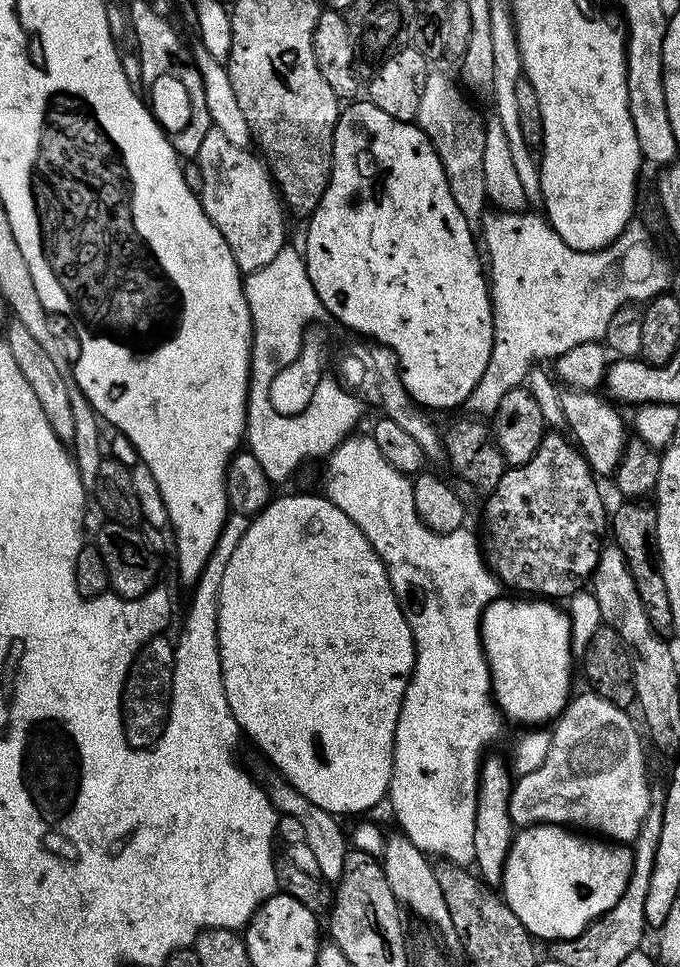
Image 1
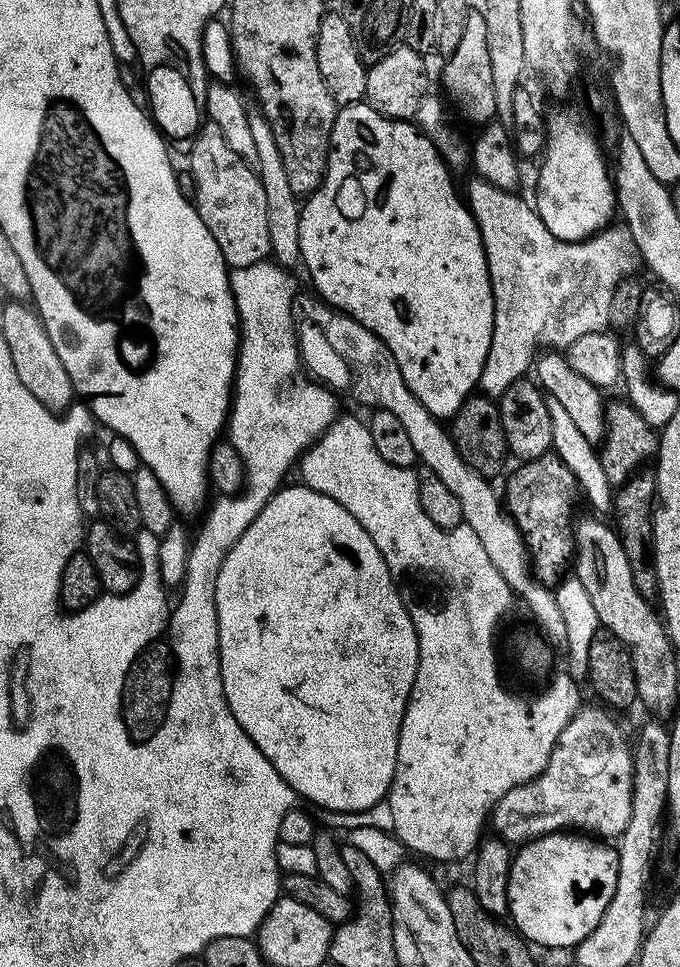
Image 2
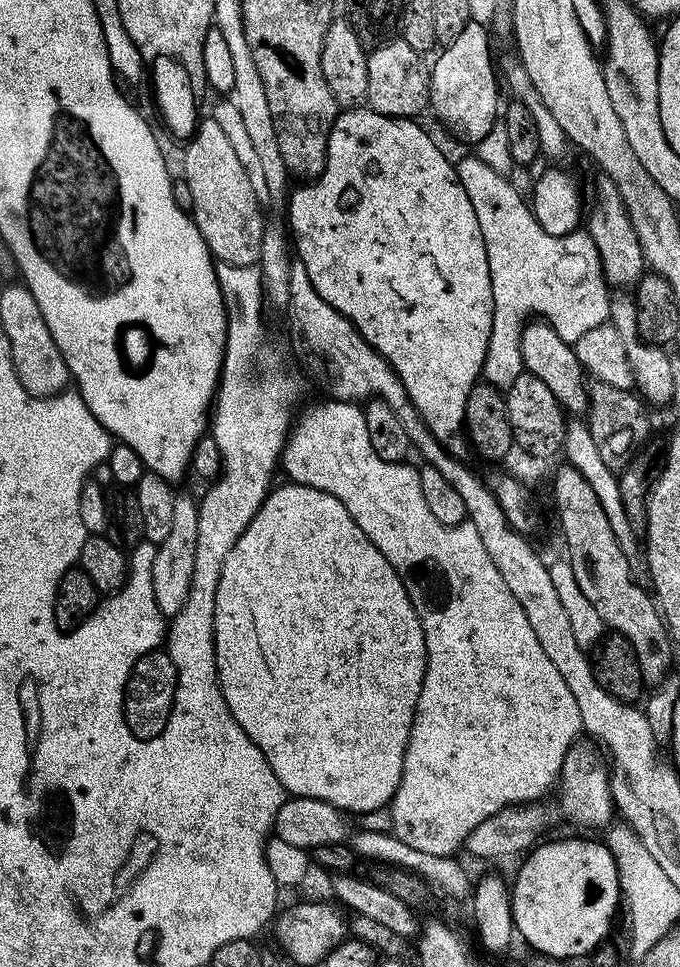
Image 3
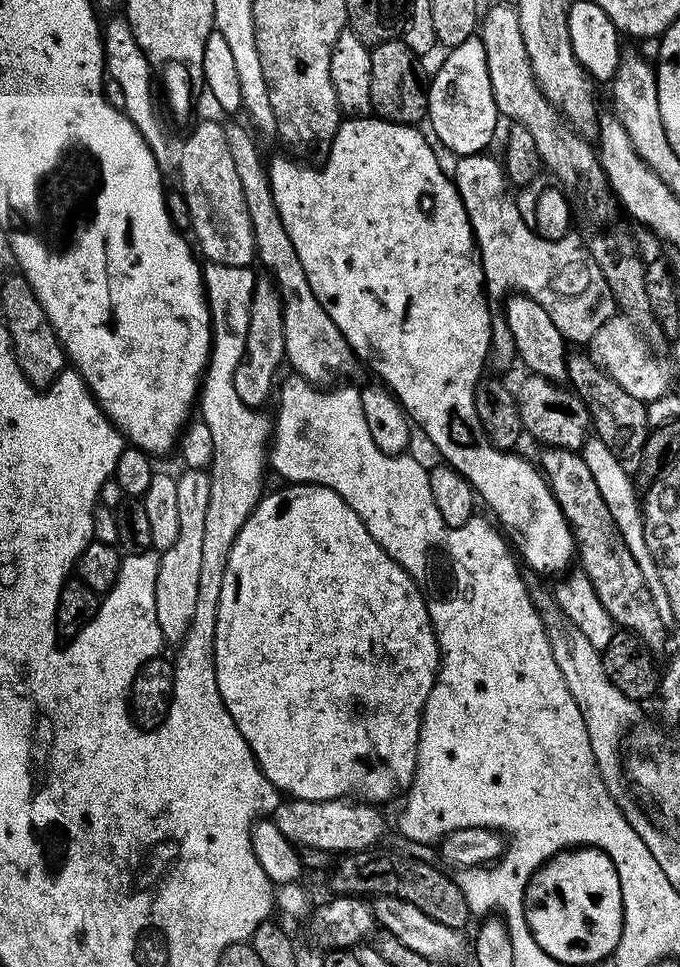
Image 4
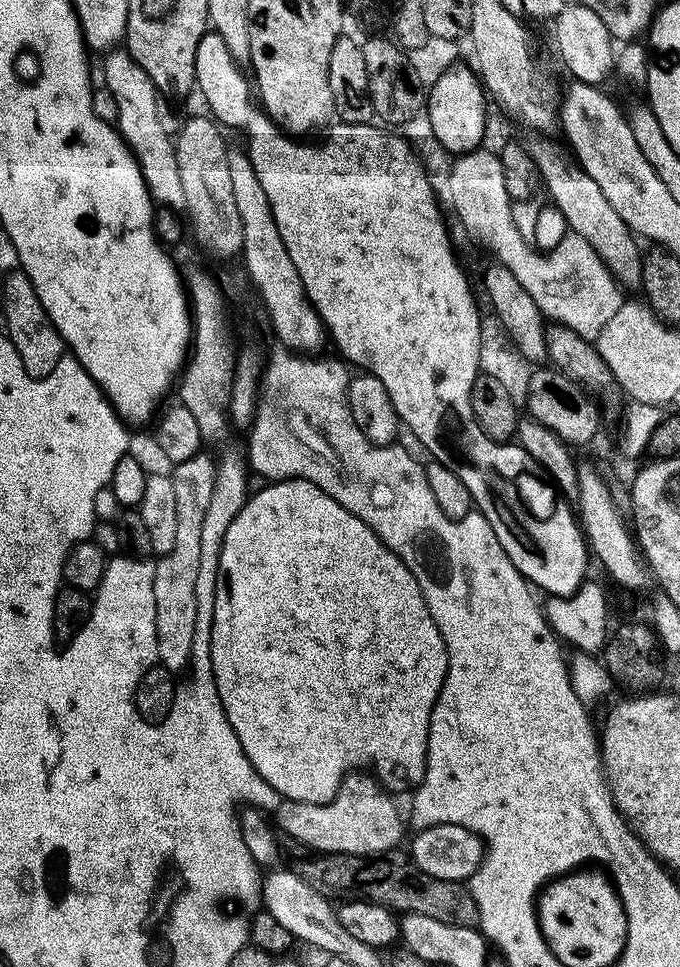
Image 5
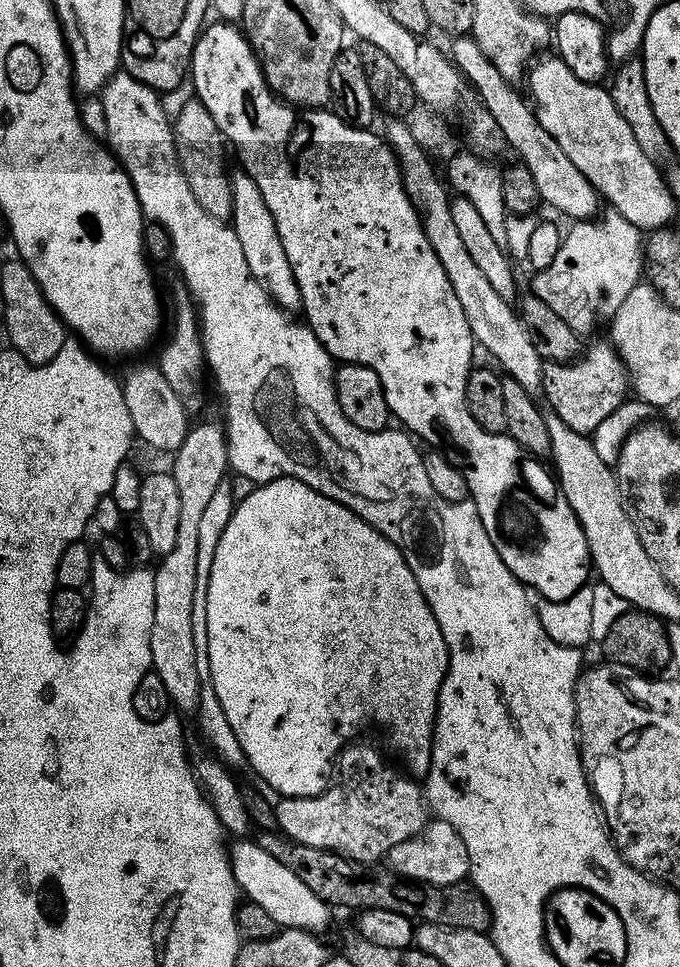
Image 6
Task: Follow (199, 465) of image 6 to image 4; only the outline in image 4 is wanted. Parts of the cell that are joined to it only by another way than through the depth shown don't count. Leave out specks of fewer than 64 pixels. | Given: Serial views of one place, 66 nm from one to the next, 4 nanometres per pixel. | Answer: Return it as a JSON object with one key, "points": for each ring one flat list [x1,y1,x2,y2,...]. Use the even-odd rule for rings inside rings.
{"points":[[189,468,176,476,178,486,178,538,170,550,160,553,158,578,154,582,154,610,165,641,179,645,186,634,194,606,198,602,198,577,202,571,202,540,206,531,206,509,210,503,210,478,207,471]]}

